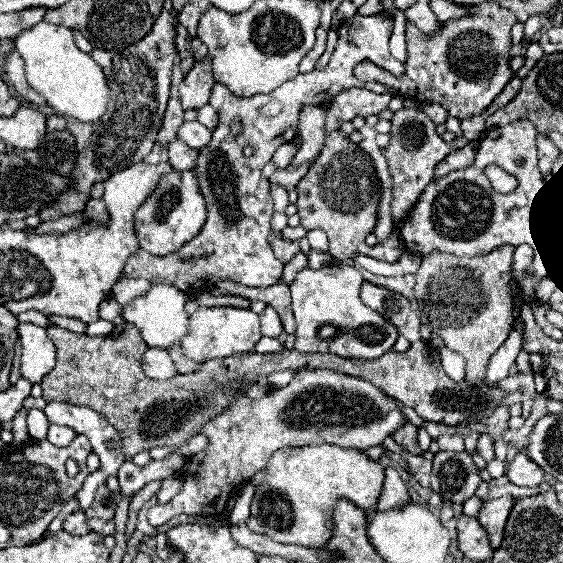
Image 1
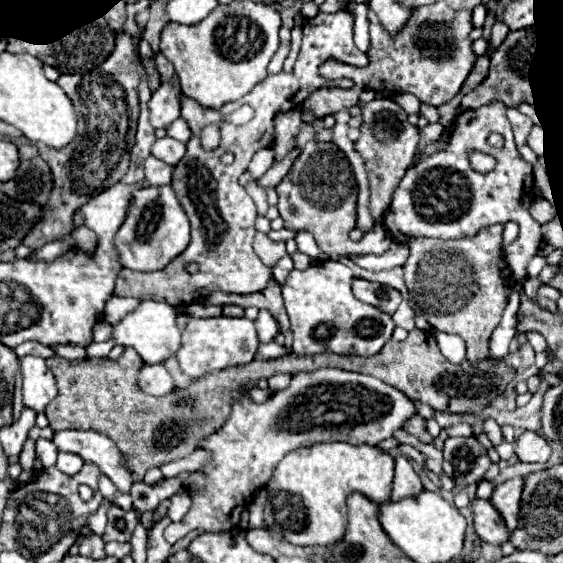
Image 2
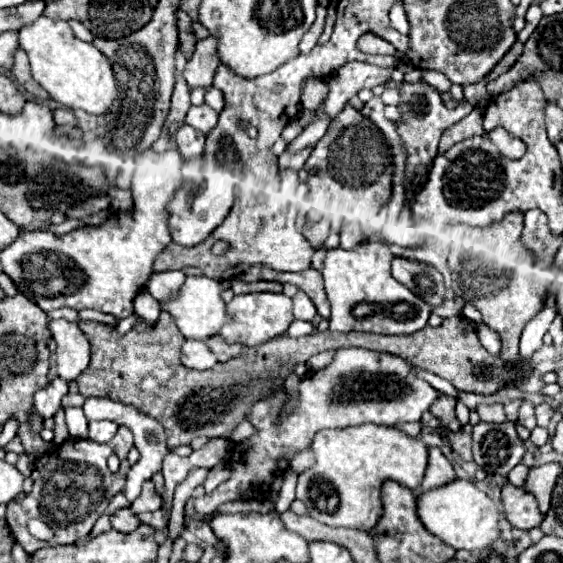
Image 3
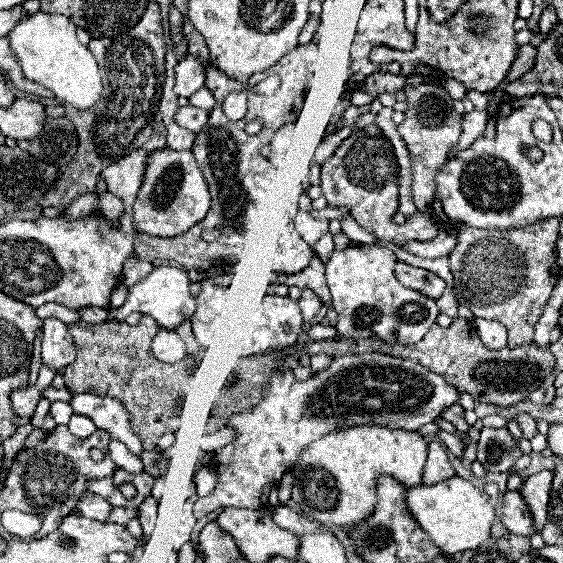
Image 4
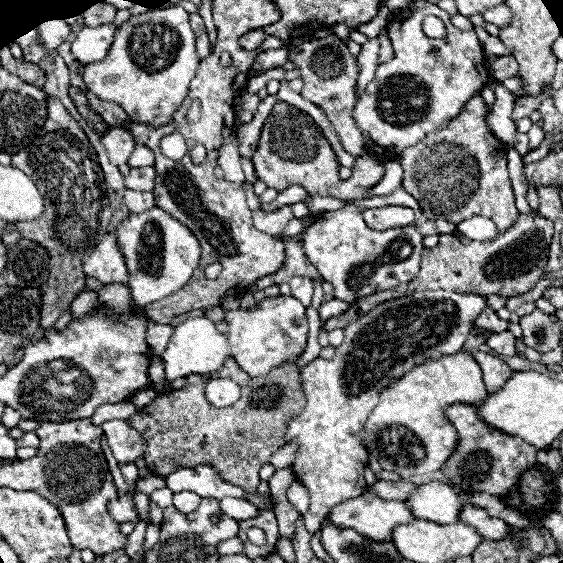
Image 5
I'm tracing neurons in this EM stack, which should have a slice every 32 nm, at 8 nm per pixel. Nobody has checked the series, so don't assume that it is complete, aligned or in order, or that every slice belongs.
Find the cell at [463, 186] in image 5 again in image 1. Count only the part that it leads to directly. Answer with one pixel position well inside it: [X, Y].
[472, 303]

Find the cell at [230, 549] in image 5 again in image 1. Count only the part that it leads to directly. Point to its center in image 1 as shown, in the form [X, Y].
[106, 441]

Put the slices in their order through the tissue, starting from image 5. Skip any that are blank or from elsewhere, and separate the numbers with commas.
5, 4, 2, 1, 3

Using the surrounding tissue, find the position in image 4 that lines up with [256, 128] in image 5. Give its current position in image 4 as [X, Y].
[341, 137]

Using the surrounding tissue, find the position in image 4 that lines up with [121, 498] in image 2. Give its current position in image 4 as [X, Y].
[132, 463]

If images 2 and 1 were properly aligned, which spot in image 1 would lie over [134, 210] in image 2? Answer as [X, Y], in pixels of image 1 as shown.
[152, 191]

